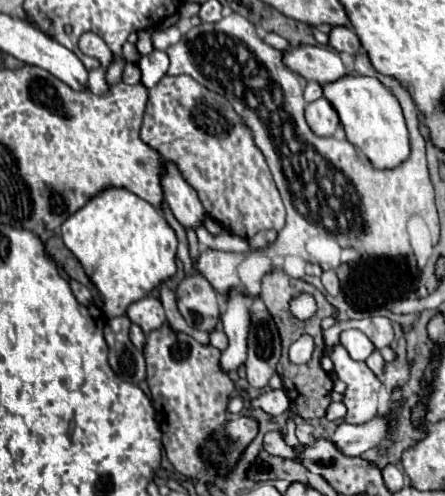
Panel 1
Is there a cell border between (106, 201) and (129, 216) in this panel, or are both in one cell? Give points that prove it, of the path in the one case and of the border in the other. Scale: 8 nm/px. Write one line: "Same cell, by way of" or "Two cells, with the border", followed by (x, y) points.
Same cell, by way of (133, 212)

